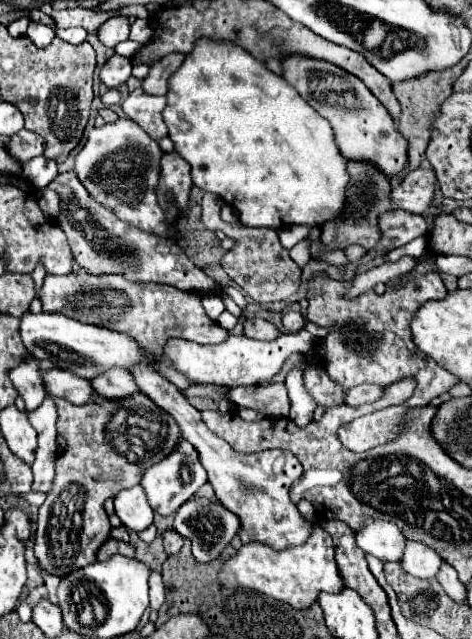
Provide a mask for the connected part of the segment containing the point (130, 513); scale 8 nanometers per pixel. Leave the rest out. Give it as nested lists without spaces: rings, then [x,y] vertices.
[[[135,485],[131,489],[121,489],[113,497],[113,503],[115,503],[117,517],[127,529],[143,531],[153,523],[153,509],[147,503],[147,497],[141,485]]]

